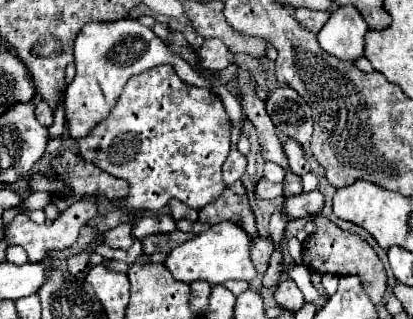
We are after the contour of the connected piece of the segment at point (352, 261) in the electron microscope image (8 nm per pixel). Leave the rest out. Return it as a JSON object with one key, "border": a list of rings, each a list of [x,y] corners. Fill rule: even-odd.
{"border":[[[324,215],[314,217],[314,223],[316,223],[316,233],[312,233],[310,239],[304,243],[304,265],[318,273],[360,275],[368,297],[374,303],[380,303],[384,299],[384,291],[386,291],[386,271],[384,271],[378,255],[374,253],[374,249],[362,237],[340,229]]]}

